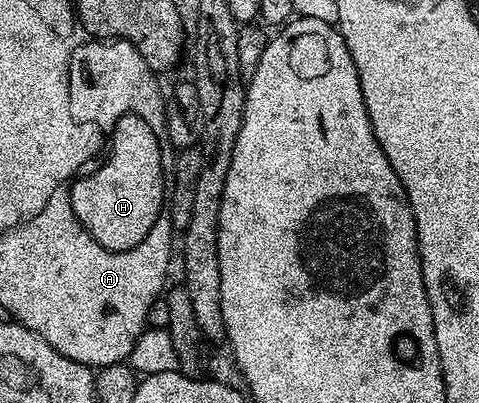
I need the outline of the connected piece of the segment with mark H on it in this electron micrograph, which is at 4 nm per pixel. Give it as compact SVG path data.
M133 113L121 116L109 135L108 164L72 182L74 185L69 190L72 210L81 225L104 249L117 252L134 249L162 214L167 183L163 181L163 147L158 140L158 134L151 131L150 125L140 117Z

